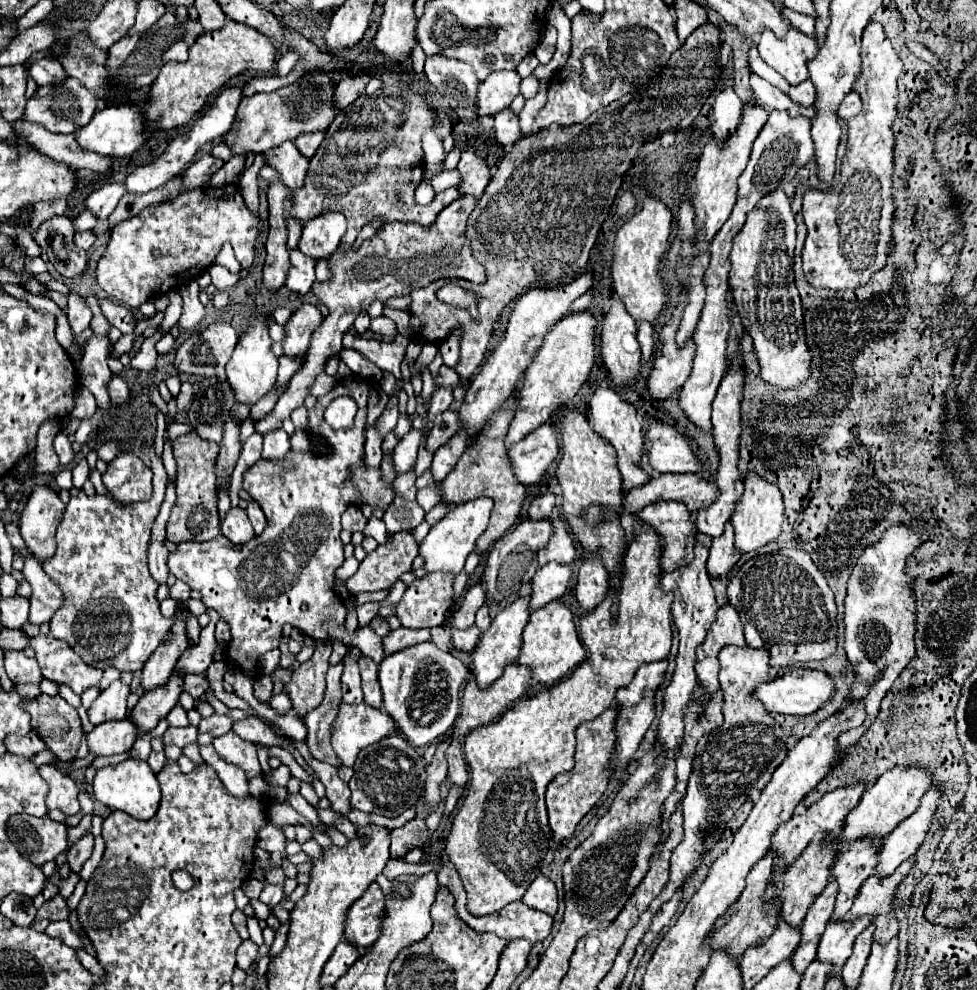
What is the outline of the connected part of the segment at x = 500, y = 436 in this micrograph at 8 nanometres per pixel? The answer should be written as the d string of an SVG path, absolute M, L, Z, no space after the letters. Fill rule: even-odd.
M506 404L506 412L502 412L502 416L498 416L498 420L490 424L490 428L486 428L486 436L482 436L482 448L478 448L478 452L470 452L468 448L458 460L458 464L454 466L454 470L440 484L440 498L446 506L458 506L478 496L488 496L494 500L490 524L476 542L478 554L488 552L494 546L494 542L500 540L504 532L508 532L514 526L520 514L522 502L526 498L526 488L512 476L514 472L510 468L510 462L506 460L508 450L504 448L504 438L506 438L506 428L510 424L510 412L514 412L514 404Z

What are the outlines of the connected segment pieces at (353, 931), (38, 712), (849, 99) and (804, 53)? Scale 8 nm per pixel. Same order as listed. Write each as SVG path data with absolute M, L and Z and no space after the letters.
M372 884L364 896L360 896L350 910L346 912L344 920L344 938L354 944L356 948L366 948L374 944L378 938L378 924L382 916L382 890L380 886Z
M48 694L22 700L22 708L32 716L32 730L44 740L48 750L60 760L76 756L84 734L76 708L64 698Z
M850 92L842 100L842 104L838 106L838 116L844 118L844 120L848 120L848 118L856 116L860 112L860 108L862 108L862 98L858 96L858 92Z
M764 28L758 50L760 58L794 86L808 78L806 62L818 52L818 42L798 28L790 28L784 38L778 38L770 28Z

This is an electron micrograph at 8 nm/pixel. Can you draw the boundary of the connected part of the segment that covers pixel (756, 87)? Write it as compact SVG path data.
M750 72L750 86L752 86L752 90L754 90L754 96L756 96L762 104L770 106L770 110L790 110L792 116L798 116L798 114L804 114L804 116L808 116L808 118L814 116L814 108L812 108L812 106L804 108L804 106L794 104L794 102L790 100L790 96L786 96L784 92L780 92L776 86L768 84L766 80L762 80L762 78L760 78L758 74L754 74L754 72Z

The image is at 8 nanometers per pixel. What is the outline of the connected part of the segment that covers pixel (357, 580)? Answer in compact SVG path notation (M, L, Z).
M412 532L394 534L392 542L380 544L374 552L366 554L358 572L346 580L350 596L372 590L388 590L404 572L410 570L412 560L418 556L418 544Z

